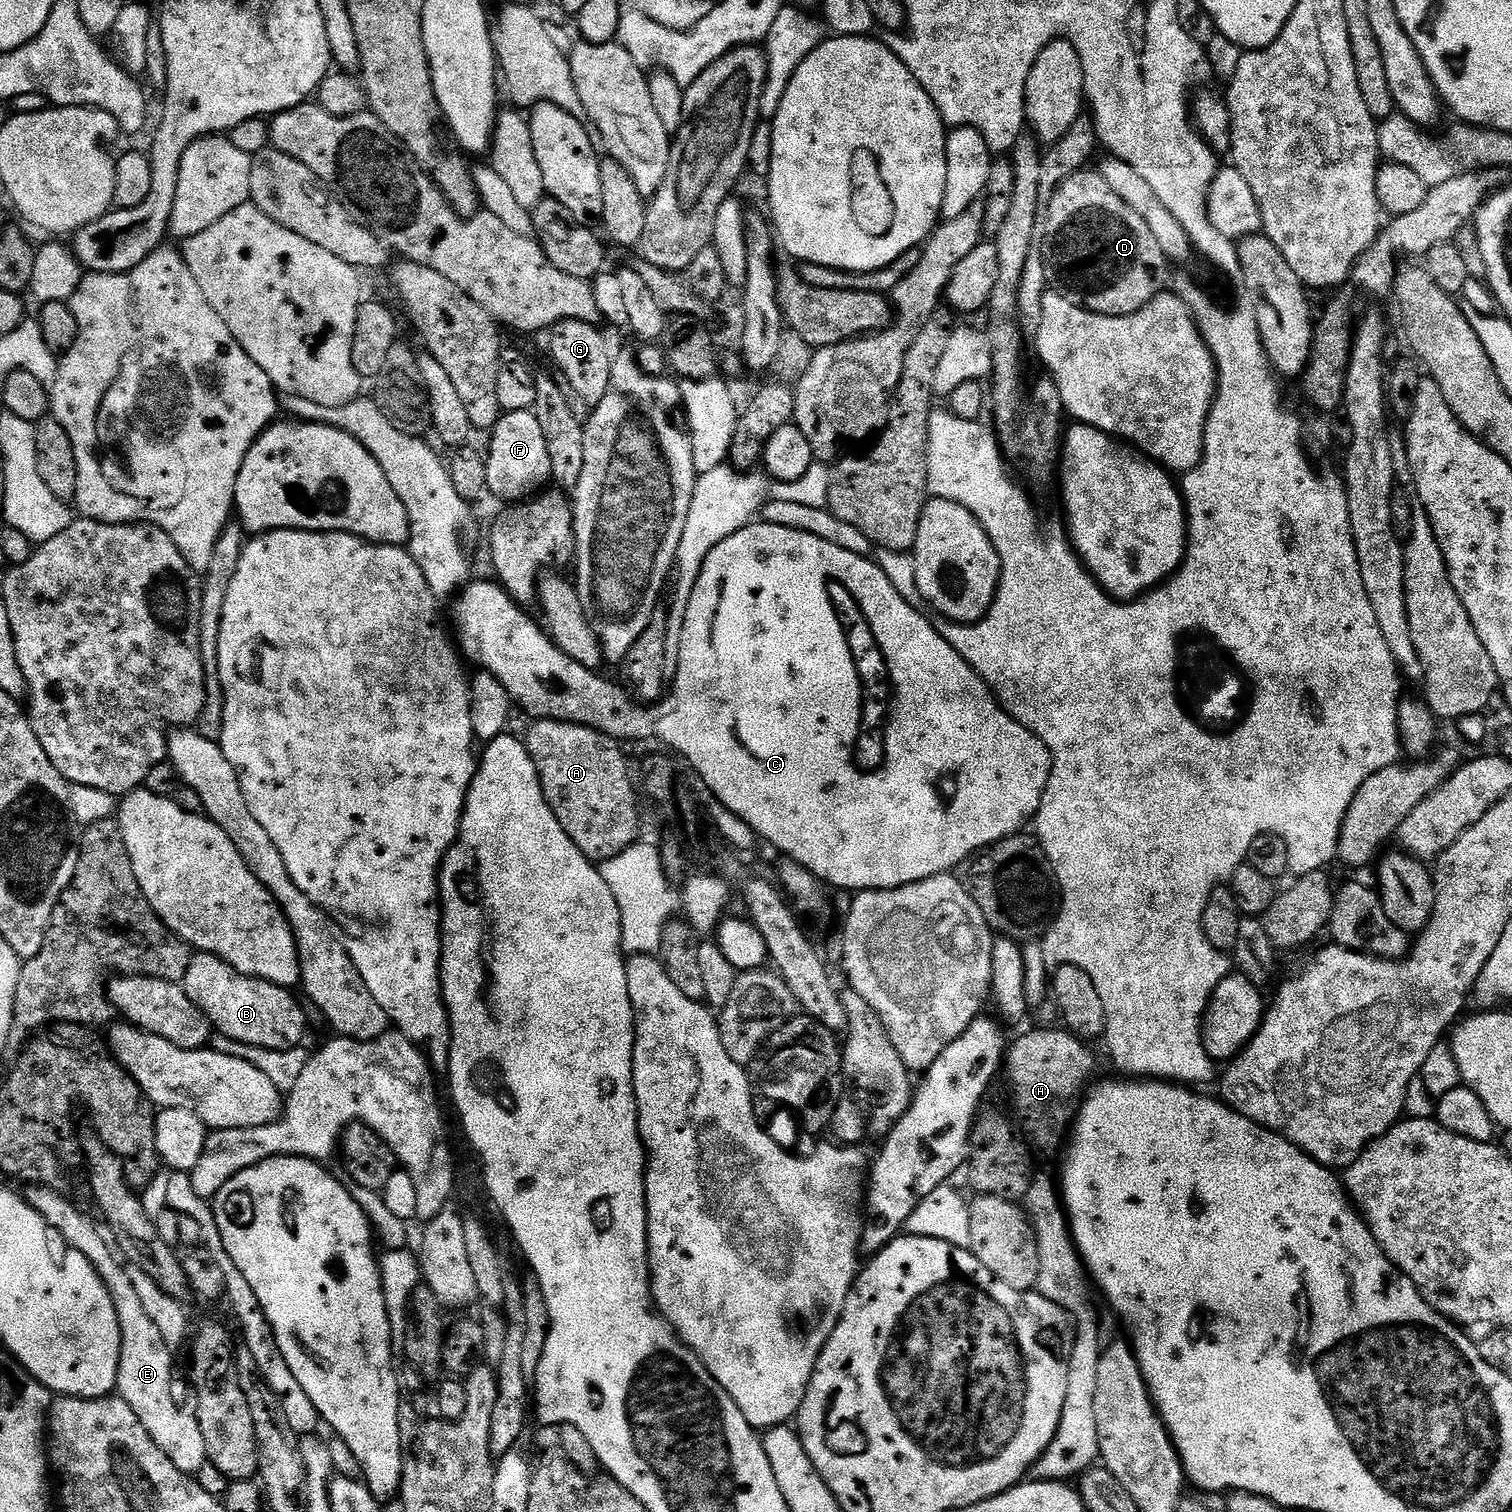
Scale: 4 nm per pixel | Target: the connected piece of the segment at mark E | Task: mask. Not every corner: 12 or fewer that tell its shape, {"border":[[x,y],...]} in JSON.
{"border":[[50,1186],[28,1205],[92,1263],[122,1334],[116,1392],[178,1470],[208,1459],[173,1349],[103,1231]]}

